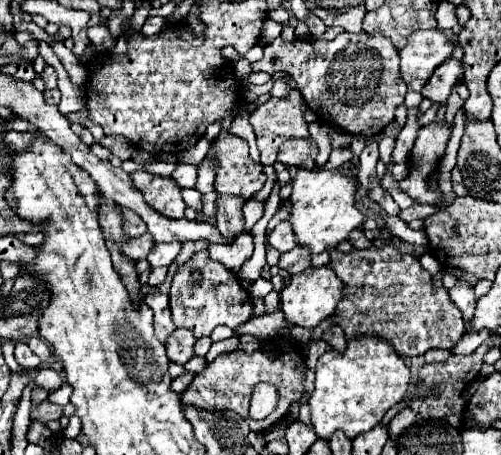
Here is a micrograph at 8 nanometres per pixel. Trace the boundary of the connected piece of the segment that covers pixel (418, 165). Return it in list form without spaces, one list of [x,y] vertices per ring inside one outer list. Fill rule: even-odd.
[[[433,121],[421,127],[417,135],[417,141],[407,159],[409,175],[399,181],[399,189],[405,191],[409,197],[417,199],[417,203],[441,203],[441,192],[429,189],[427,179],[437,171],[449,137],[451,129],[445,121]]]

